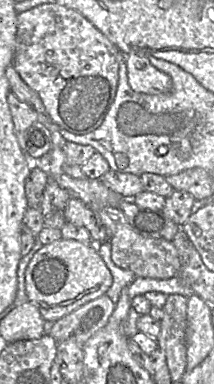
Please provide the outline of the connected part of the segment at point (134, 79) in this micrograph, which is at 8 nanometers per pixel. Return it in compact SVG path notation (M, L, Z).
M136 54L125 55L128 83L131 89L143 94L166 94L172 90L172 78L151 65L149 58Z

